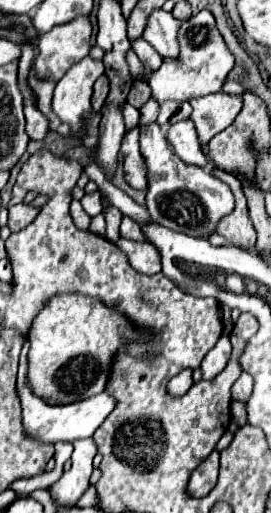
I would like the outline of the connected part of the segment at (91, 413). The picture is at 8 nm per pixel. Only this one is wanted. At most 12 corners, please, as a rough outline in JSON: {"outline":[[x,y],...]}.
{"outline":[[24,337],[18,395],[24,429],[44,443],[92,437],[116,407],[112,393],[50,407],[28,385]]}

